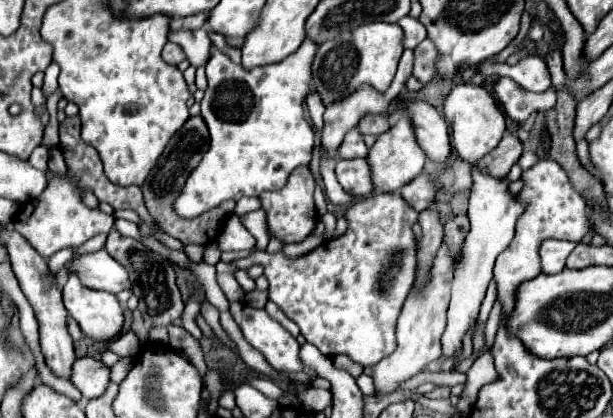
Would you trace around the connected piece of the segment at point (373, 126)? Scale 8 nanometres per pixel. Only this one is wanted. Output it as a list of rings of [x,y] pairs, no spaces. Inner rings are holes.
[[[365,114],[359,122],[359,132],[361,134],[373,134],[373,136],[379,136],[381,132],[389,130],[389,120],[387,116],[383,114]]]

